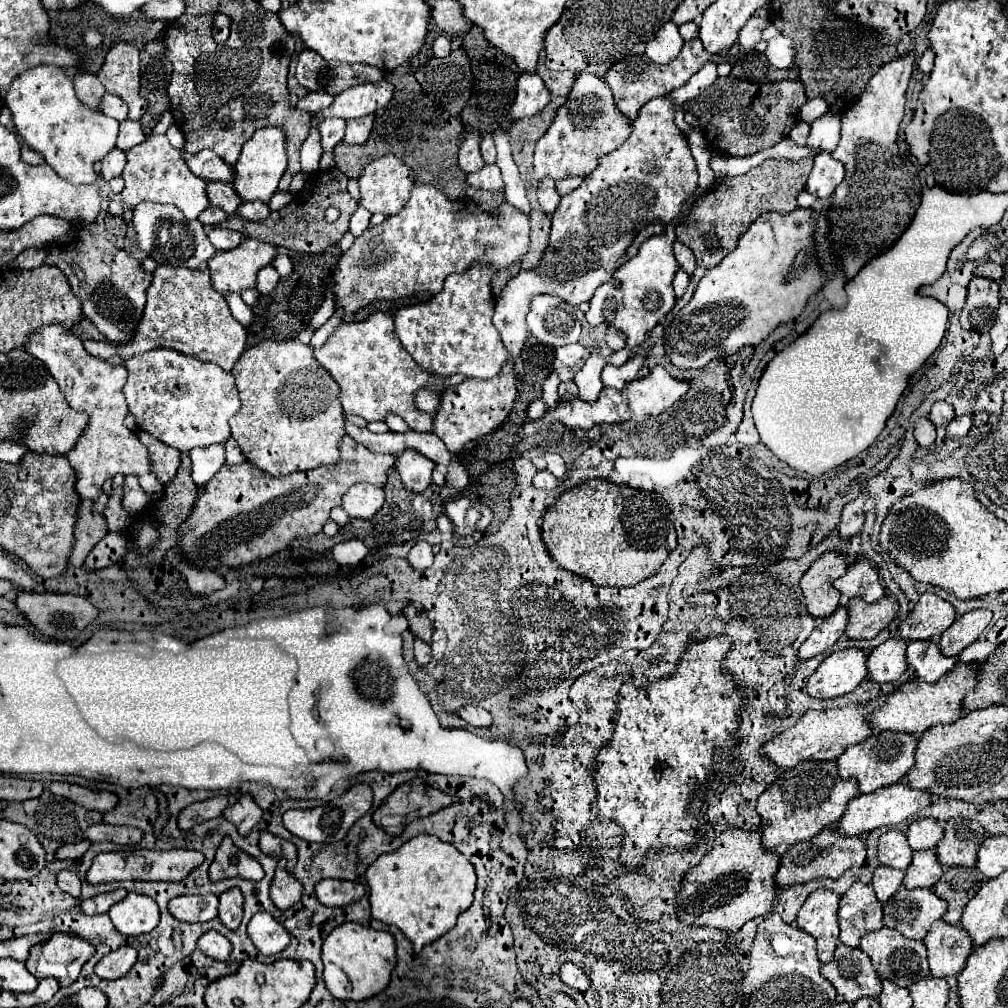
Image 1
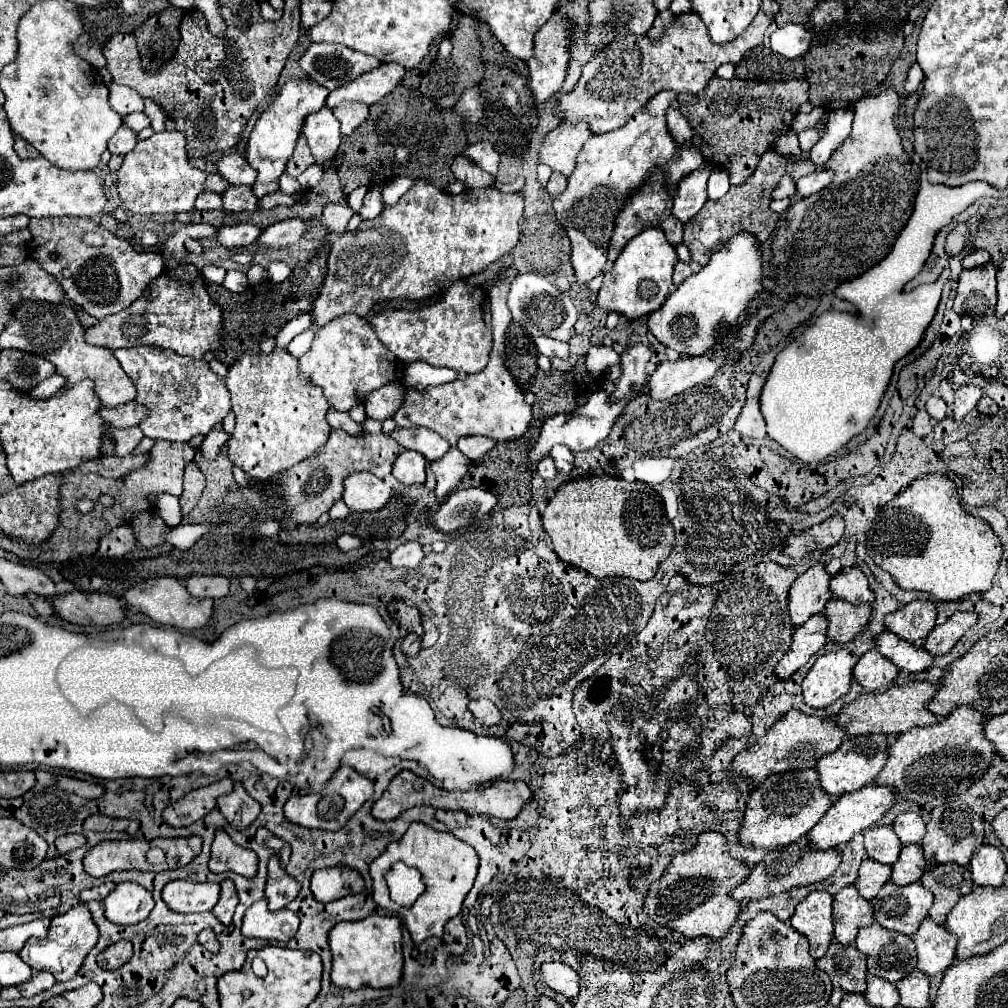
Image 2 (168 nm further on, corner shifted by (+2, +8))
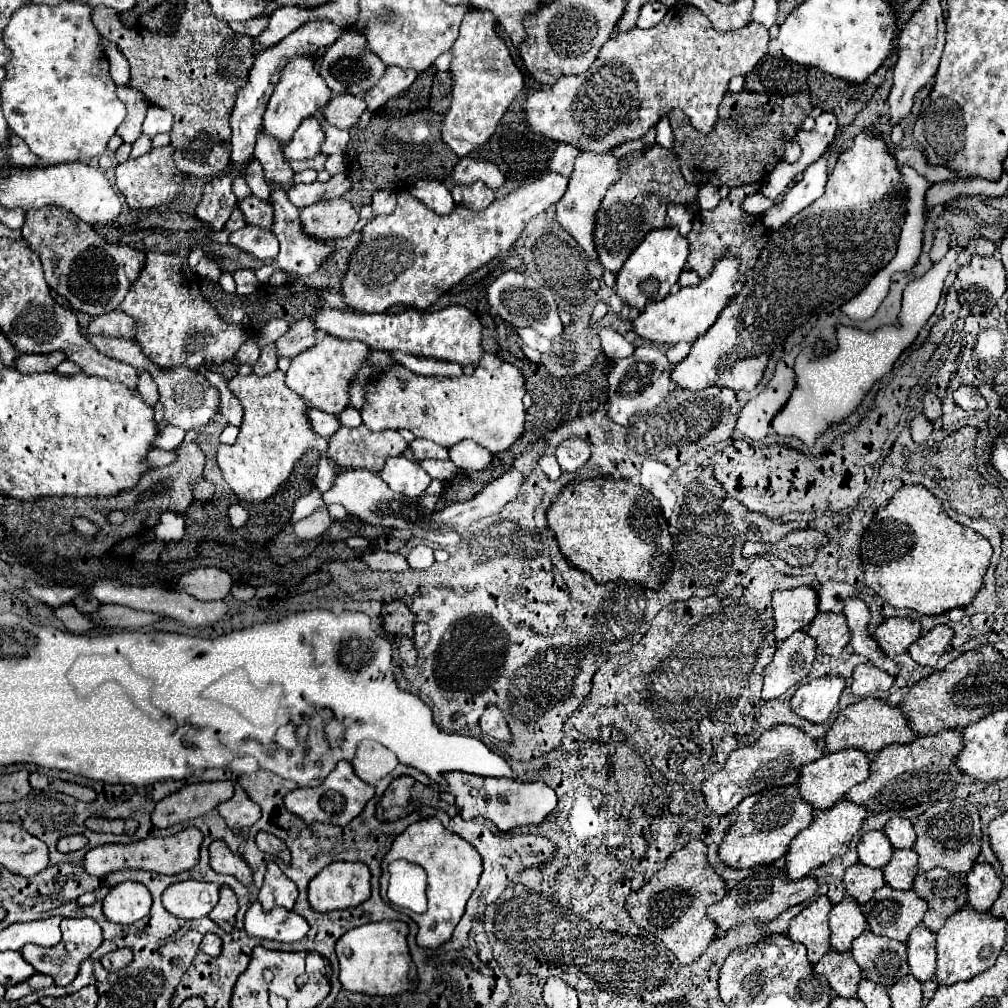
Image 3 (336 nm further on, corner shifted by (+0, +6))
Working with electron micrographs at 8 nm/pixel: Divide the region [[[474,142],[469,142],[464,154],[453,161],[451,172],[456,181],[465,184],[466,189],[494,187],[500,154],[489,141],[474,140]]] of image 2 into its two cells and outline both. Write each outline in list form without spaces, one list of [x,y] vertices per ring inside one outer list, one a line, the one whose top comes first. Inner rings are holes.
[[[474,140],[465,149],[465,157],[492,177],[497,176],[500,154],[489,141]]]
[[[465,154],[459,155],[451,165],[456,181],[465,184],[466,189],[488,189],[494,187],[496,179],[474,165]]]

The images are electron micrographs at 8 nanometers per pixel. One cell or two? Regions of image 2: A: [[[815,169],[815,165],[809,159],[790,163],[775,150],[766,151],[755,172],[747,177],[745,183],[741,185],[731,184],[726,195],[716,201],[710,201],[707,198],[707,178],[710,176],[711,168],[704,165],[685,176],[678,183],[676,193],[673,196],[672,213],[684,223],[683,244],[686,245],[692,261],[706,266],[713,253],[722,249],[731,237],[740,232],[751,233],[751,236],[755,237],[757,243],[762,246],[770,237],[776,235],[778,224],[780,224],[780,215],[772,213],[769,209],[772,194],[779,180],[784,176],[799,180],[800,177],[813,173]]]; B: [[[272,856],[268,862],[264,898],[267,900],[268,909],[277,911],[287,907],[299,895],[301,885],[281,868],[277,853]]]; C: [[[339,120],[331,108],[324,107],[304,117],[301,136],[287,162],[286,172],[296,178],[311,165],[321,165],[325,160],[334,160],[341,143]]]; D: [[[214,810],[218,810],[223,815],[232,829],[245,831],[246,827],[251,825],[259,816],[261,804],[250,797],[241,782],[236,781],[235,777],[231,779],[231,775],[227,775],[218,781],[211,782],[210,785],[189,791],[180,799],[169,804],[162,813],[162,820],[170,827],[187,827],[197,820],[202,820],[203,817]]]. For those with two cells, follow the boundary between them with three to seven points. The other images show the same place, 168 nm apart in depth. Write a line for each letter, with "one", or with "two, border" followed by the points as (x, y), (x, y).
A: two, border (708, 200), (697, 212), (684, 224)
B: one
C: two, border (301, 134), (309, 149), (316, 163)
D: two, border (235, 779), (230, 791), (222, 794), (217, 799), (216, 809)

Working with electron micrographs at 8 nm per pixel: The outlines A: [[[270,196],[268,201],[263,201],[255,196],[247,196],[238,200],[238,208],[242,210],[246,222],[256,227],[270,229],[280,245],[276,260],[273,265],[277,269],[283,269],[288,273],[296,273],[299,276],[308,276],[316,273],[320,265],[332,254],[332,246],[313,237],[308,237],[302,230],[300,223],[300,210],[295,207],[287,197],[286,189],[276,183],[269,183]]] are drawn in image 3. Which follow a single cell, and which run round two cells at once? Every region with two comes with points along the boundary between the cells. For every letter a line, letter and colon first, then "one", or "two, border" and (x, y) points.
A: two, border (268, 201), (273, 210), (273, 220), (270, 228)

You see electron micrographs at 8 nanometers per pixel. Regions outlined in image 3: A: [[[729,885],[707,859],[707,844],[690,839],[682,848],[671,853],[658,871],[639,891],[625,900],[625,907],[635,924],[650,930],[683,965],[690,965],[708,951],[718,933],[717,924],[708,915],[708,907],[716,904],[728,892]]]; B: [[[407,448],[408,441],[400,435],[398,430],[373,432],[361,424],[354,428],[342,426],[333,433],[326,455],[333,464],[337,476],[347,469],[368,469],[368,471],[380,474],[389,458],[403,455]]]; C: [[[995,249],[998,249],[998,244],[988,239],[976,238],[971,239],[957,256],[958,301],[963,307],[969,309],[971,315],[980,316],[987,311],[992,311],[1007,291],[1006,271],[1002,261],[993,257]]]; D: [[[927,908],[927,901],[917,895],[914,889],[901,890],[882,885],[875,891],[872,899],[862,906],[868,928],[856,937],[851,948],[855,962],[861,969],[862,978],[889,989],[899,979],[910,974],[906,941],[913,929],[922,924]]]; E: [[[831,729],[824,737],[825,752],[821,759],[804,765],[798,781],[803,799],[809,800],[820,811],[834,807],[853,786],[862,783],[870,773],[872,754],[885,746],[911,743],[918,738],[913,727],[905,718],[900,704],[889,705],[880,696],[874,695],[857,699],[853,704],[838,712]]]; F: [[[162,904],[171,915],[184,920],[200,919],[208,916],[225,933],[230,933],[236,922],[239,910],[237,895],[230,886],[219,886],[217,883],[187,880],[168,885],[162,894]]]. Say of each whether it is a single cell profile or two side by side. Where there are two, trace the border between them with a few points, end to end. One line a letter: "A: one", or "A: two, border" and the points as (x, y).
A: one
B: one
C: two, border (992, 256), (975, 254), (967, 264), (957, 267)
D: two, border (867, 929), (876, 934), (885, 935), (905, 943)
E: two, border (825, 751), (832, 752), (840, 748), (855, 746), (871, 754)
F: two, border (220, 886), (218, 901), (208, 913), (208, 916)

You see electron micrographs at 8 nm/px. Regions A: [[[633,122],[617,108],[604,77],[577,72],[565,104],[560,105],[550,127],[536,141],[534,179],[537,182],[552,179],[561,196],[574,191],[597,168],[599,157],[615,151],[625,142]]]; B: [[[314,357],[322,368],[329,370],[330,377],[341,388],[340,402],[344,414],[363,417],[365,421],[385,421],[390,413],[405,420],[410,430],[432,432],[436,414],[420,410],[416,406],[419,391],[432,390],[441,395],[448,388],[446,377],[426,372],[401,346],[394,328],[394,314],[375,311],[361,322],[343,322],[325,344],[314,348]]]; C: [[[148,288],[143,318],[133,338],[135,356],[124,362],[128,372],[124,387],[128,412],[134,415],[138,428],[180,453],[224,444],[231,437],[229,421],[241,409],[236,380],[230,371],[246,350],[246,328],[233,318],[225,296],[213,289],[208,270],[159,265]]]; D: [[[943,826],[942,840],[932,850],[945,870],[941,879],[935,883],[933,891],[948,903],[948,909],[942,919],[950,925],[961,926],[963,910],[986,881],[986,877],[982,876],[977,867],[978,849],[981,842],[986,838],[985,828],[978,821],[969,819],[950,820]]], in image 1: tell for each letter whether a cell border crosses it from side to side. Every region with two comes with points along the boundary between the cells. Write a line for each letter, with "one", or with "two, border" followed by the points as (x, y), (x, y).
A: two, border (584, 177), (581, 175), (568, 176), (555, 182)
B: one
C: two, border (135, 355), (165, 346), (188, 355), (195, 355), (204, 362), (216, 363), (229, 372)
D: two, border (976, 866), (953, 865), (945, 869)

